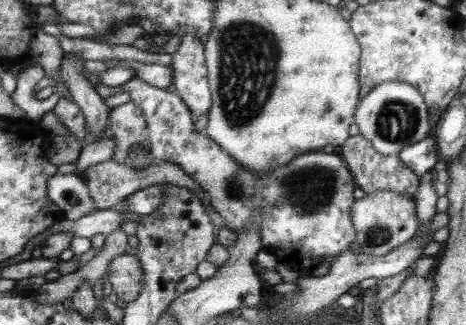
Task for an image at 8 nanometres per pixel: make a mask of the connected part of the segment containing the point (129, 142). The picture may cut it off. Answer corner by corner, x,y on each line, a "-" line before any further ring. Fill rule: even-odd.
131,100
109,110
109,129
111,138
115,139
115,162
135,169
134,163
128,161
128,151
135,146
145,146
148,133
141,109

